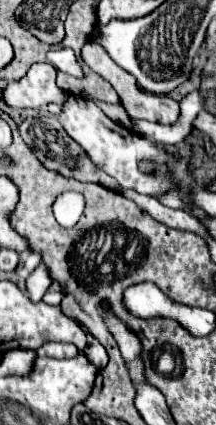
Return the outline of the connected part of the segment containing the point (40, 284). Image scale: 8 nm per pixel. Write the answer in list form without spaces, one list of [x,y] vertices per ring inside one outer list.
[[[38,265],[26,279],[26,287],[28,287],[28,295],[32,301],[40,301],[42,295],[48,291],[50,287],[50,273],[46,271],[46,265]]]

